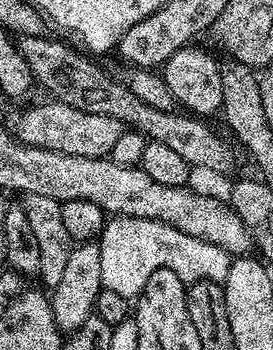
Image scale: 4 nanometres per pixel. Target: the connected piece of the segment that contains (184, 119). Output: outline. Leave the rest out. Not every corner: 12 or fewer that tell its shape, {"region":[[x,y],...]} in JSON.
{"region":[[20,36],[33,79],[59,103],[114,117],[226,174],[233,148],[186,112],[146,104],[52,36]]}

